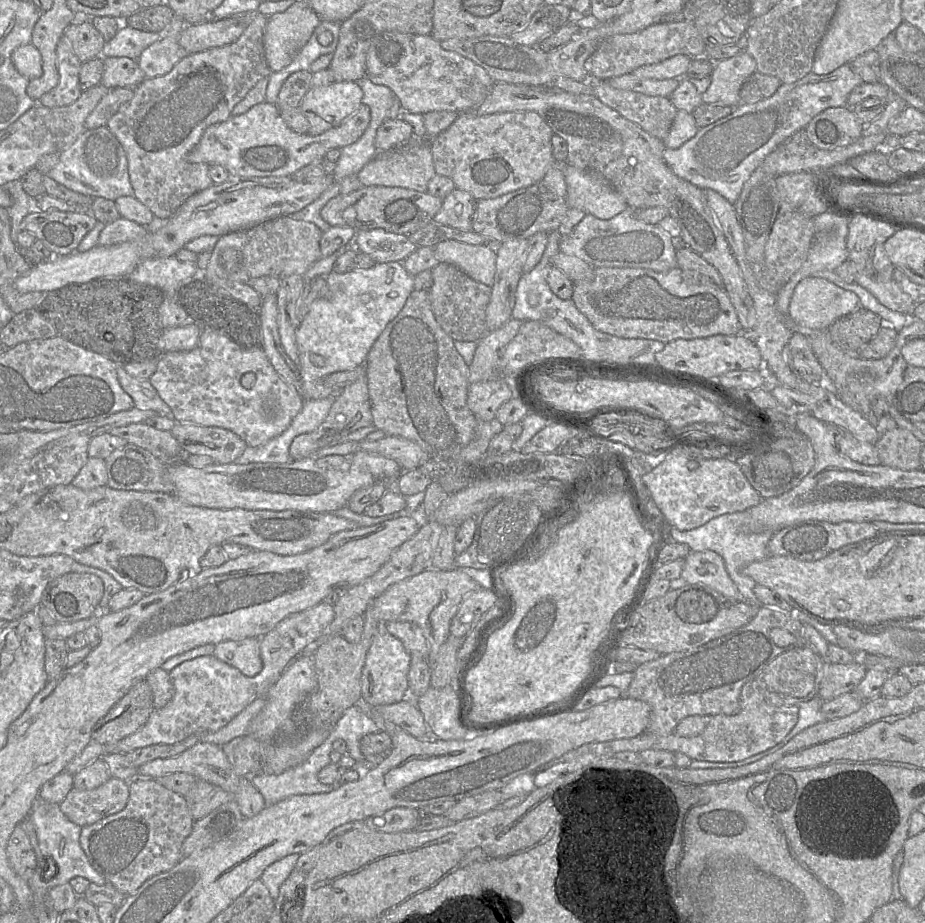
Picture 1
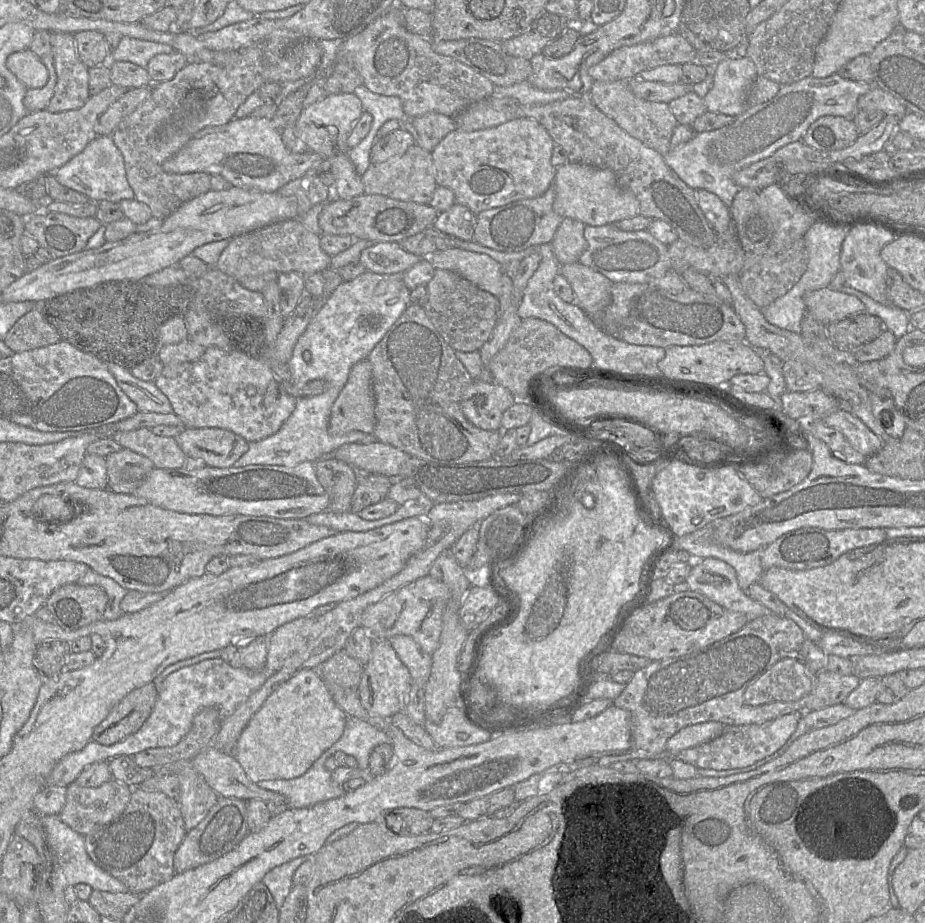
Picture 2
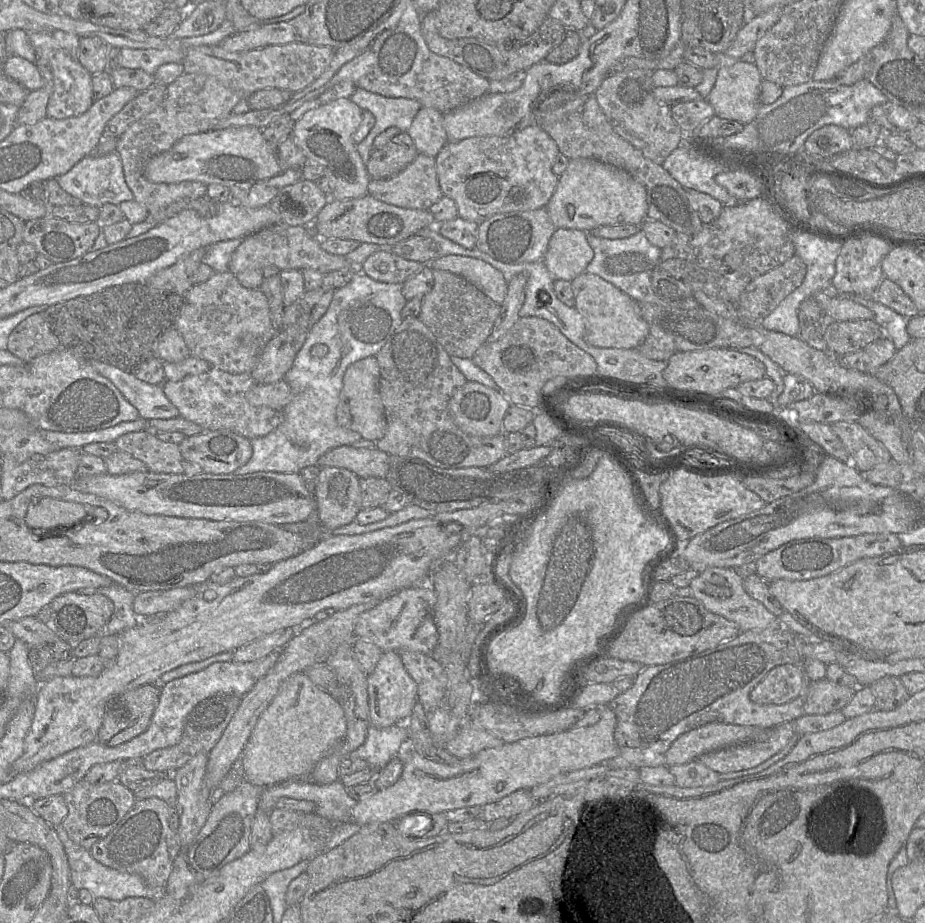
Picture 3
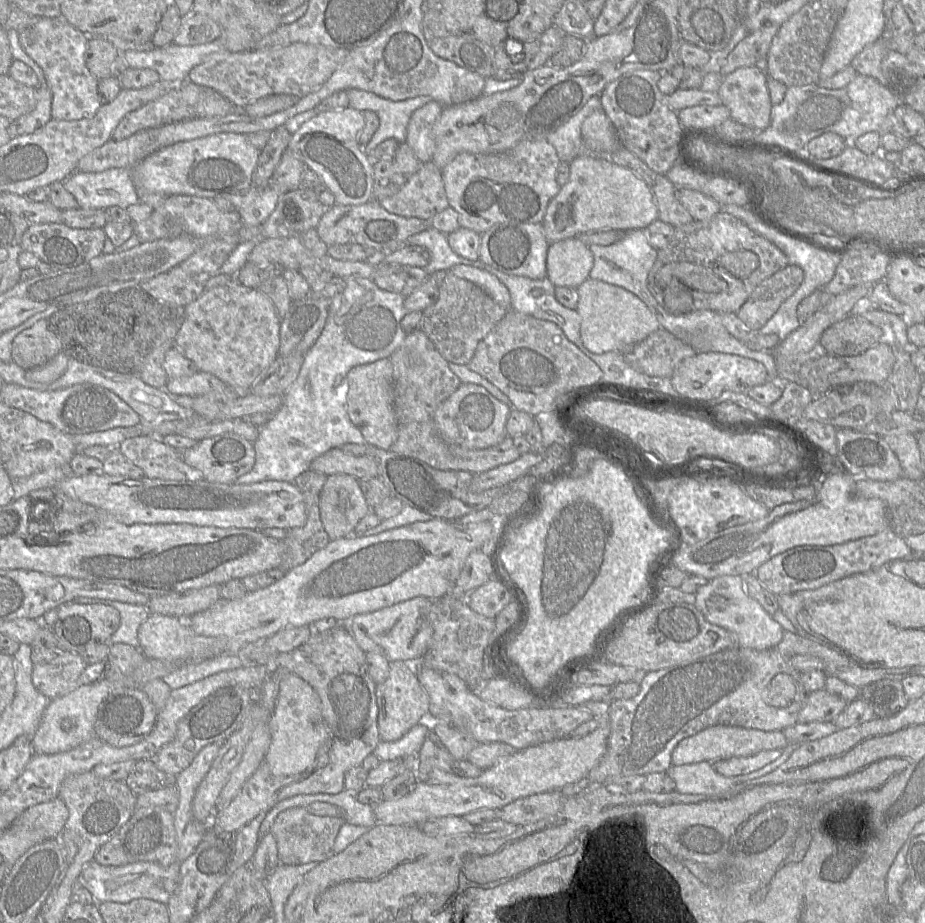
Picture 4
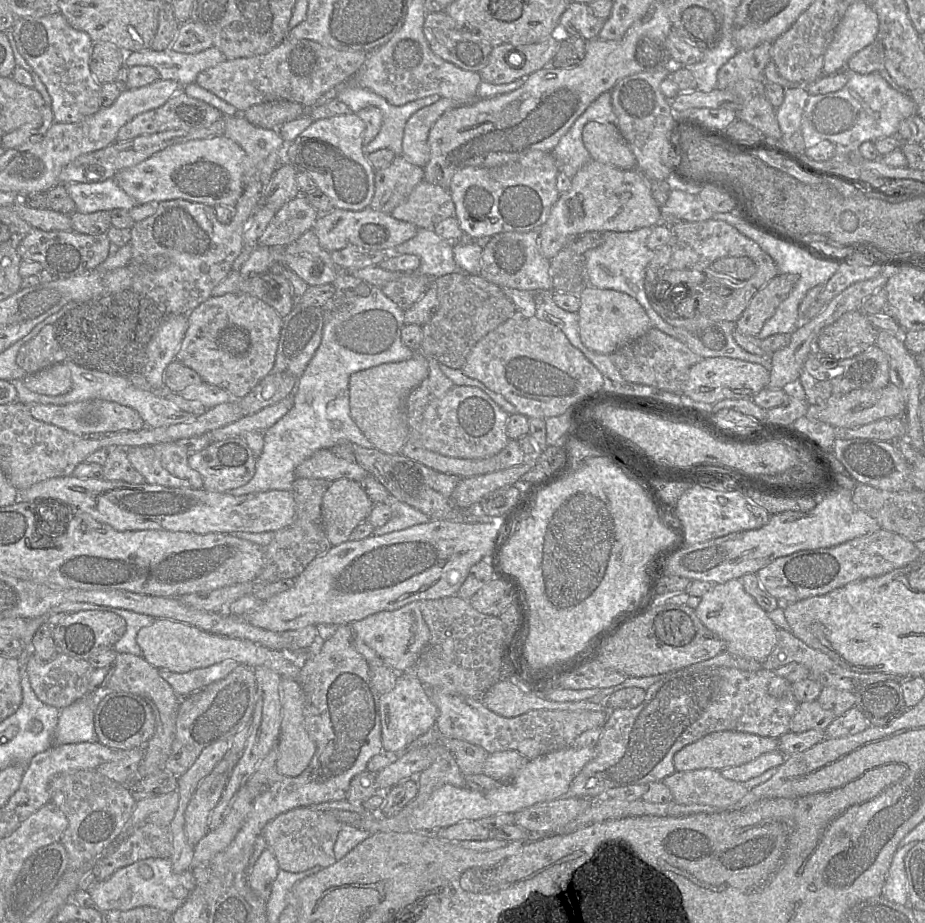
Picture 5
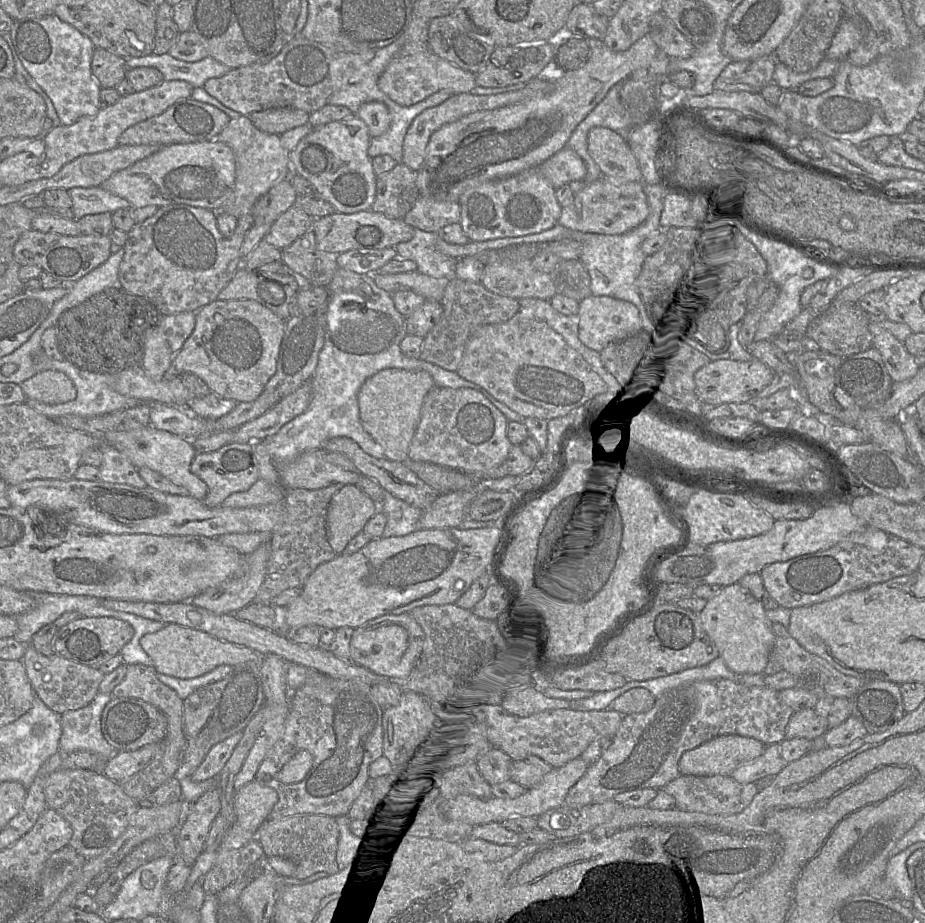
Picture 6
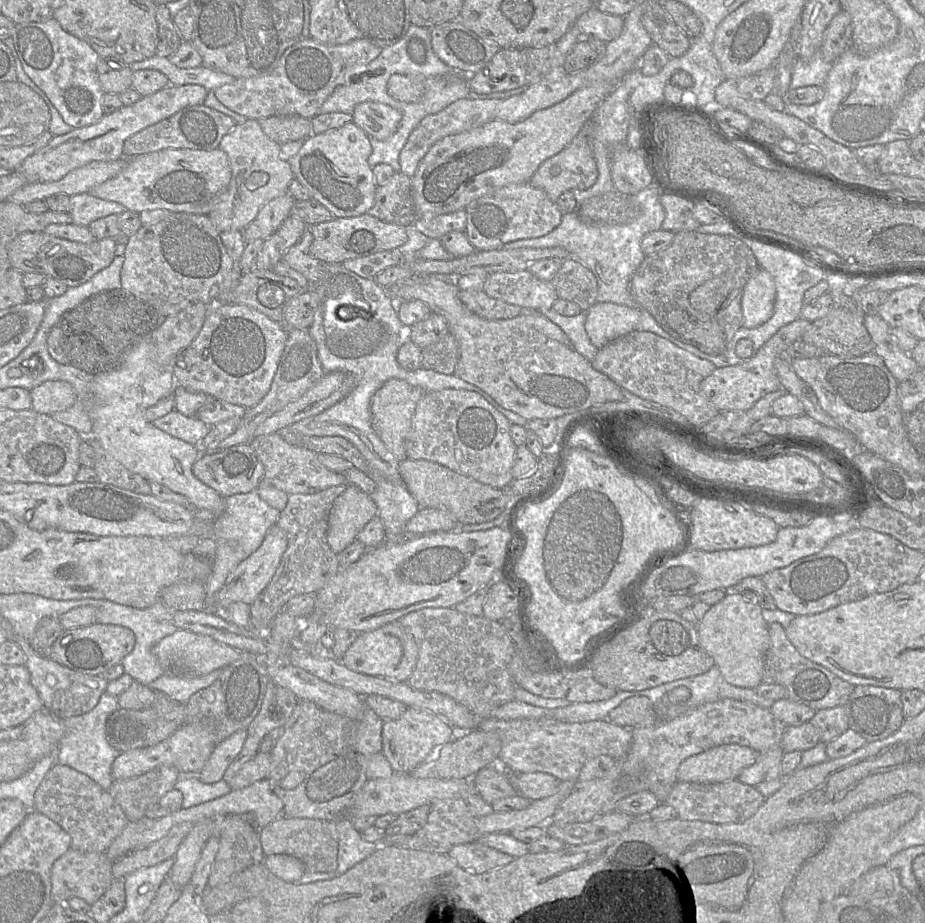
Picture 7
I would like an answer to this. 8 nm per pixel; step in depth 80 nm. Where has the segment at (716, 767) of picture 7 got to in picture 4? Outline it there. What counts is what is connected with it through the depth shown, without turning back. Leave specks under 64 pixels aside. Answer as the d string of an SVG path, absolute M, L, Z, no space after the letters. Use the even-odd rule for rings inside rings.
M717 725L706 728L695 735L683 739L672 752L672 766L714 762L733 757L752 756L766 750L782 751L788 746L783 731L762 731L735 726Z

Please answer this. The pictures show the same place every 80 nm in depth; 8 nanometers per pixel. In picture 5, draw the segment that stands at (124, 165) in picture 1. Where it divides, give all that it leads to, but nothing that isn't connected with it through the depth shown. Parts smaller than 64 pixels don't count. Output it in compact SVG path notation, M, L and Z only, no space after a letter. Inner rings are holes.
M113 177L102 182L68 183L65 188L76 204L76 211L84 214L115 208L129 210L137 205Z

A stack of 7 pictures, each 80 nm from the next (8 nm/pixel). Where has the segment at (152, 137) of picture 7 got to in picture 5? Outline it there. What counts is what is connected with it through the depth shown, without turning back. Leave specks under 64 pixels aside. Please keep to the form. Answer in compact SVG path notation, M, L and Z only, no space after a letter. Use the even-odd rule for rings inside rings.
M182 89L162 106L143 112L123 125L117 133L116 142L167 130L207 127L222 117L219 110L189 97Z

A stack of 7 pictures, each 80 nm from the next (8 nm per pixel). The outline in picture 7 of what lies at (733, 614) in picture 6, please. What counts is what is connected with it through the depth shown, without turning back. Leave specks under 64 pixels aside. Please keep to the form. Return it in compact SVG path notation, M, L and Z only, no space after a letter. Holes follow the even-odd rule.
M728 591L720 602L710 606L698 623L702 647L731 685L756 688L762 683L765 656L770 646L769 624L762 616L762 609L754 594Z

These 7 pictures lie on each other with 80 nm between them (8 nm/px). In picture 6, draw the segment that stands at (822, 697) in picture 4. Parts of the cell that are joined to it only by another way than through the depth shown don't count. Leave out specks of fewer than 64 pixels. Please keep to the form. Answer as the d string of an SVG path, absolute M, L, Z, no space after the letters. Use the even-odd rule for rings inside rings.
M814 709L795 711L786 726L785 739L805 738L810 741L821 737L828 730L826 720Z

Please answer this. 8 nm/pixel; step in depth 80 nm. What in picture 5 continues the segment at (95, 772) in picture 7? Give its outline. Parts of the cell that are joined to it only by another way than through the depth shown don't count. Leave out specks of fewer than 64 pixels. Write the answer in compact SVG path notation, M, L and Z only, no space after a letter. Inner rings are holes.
M96 688L87 697L62 709L54 731L54 744L98 742L95 712L101 699L110 692L113 691Z

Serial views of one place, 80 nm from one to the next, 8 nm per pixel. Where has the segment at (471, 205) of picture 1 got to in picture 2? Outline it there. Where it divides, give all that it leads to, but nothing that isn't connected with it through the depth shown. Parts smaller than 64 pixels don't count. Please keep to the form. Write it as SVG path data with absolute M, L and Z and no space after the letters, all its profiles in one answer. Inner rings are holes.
M453 204L448 210L438 213L434 227L441 232L465 241L472 241L476 225L476 215L466 206Z

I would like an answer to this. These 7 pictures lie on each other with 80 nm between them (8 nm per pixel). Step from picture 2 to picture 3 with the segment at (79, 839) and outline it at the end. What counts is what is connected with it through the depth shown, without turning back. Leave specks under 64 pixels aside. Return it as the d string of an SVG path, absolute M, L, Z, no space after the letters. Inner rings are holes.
M62 826L57 827L56 831L67 855L70 881L75 888L88 889L94 898L102 897L115 901L131 897L146 897L152 900L159 900L166 895L166 886L150 887L139 875L121 872L102 865L91 856L89 850L72 841Z

